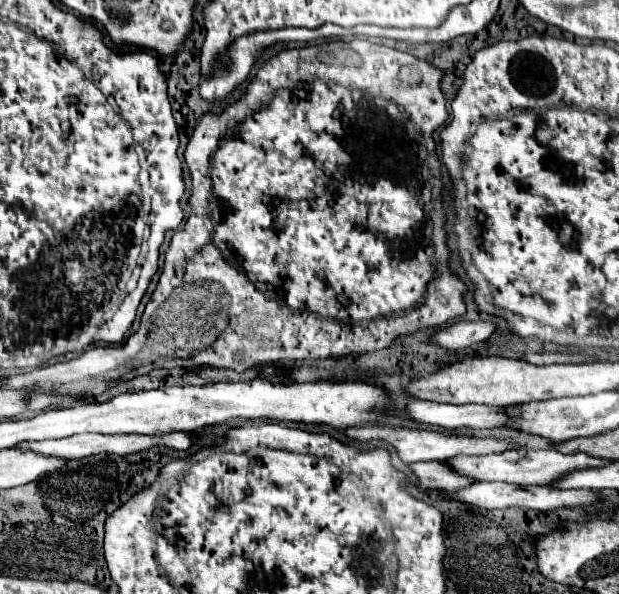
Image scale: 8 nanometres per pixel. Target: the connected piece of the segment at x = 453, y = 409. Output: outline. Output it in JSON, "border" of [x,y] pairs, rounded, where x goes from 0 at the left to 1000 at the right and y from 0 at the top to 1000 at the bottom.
{"border":[[[670,673],[654,684],[654,697],[670,710],[706,714],[716,721],[803,721],[819,717],[826,700],[819,687],[787,680],[709,680],[690,673]]]}

